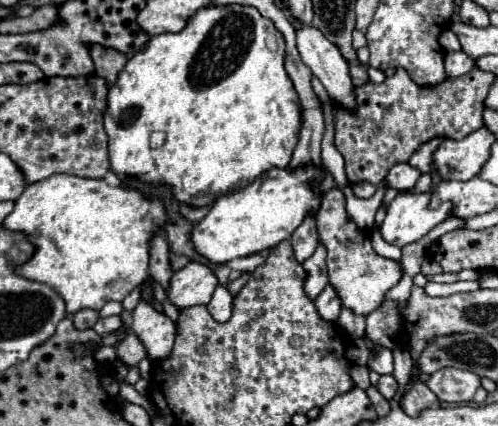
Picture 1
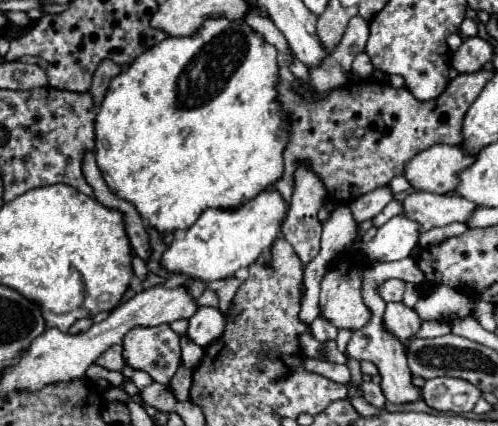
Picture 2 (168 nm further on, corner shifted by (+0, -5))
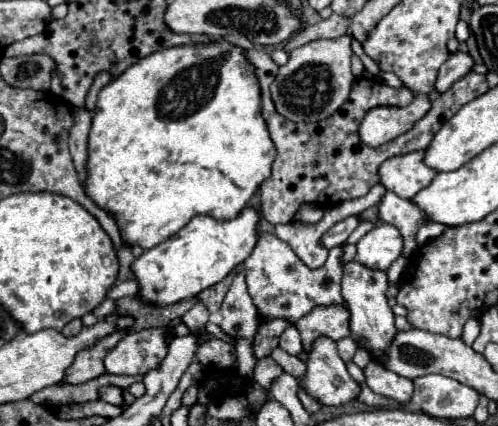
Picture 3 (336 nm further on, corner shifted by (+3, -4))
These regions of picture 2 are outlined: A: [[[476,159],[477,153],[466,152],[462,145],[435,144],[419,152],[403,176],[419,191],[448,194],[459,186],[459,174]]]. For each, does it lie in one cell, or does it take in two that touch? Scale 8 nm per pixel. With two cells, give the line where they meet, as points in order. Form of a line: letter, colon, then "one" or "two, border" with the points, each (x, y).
A: one

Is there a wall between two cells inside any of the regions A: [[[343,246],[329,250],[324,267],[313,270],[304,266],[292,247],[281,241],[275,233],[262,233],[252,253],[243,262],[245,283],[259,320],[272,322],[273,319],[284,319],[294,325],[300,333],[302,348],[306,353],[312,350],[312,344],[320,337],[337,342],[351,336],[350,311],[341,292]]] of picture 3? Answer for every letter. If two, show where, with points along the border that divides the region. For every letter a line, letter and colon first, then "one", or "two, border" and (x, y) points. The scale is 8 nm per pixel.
A: two, border (345, 306), (316, 306), (297, 320), (294, 325)

